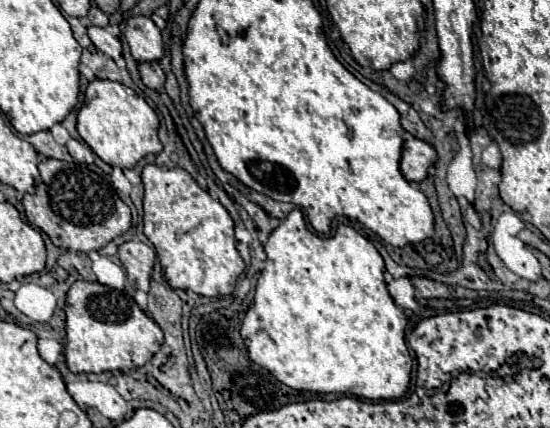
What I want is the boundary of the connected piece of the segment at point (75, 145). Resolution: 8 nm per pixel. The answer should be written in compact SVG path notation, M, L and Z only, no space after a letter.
M70 139L70 141L66 143L66 149L68 149L68 153L72 155L74 161L94 163L94 153L92 153L92 149L90 149L86 143L80 143L80 141L76 141L76 139Z

